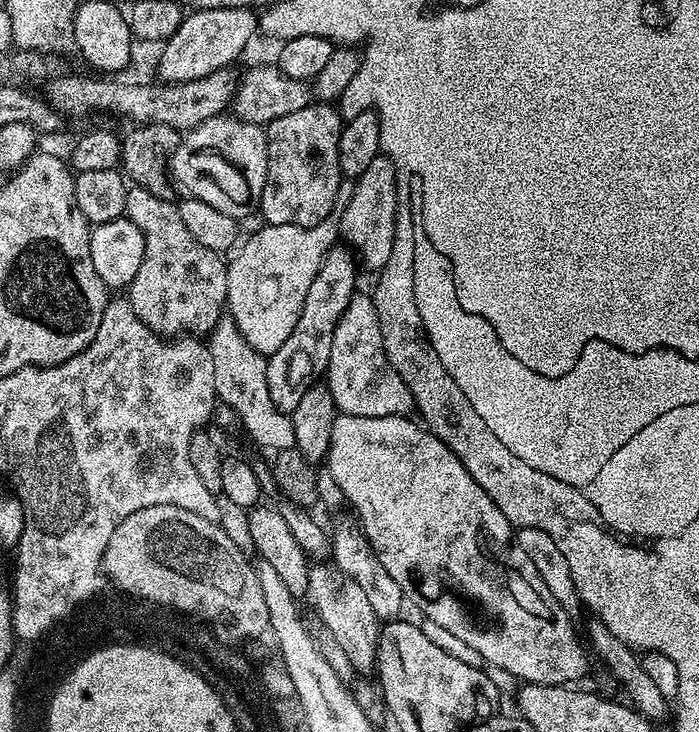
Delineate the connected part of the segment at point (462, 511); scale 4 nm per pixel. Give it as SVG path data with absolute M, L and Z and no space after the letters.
M337 415L336 421L330 430L330 446L326 457L327 475L334 478L338 490L345 501L352 503L356 510L356 516L363 534L372 547L373 554L378 561L386 568L387 573L398 582L402 590L405 601L412 604L421 612L420 616L450 630L455 637L462 638L469 646L480 653L485 665L493 664L496 668L501 668L504 672L509 672L512 676L517 676L517 681L530 684L554 684L557 686L568 686L572 680L580 680L588 672L589 653L585 645L580 645L580 640L576 637L576 632L572 629L573 617L558 606L554 594L550 594L550 589L542 578L538 578L538 570L534 570L534 562L526 558L526 550L518 546L514 535L514 526L508 520L506 514L492 501L489 489L483 488L478 480L475 480L467 473L466 467L449 450L444 443L438 439L433 432L429 432L427 427L421 426L415 419L408 416L387 416L386 418L362 418L361 416Z

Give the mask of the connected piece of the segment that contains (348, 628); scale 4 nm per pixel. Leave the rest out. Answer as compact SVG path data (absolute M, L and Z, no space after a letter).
M316 562L309 567L309 582L305 597L312 598L320 618L319 623L332 631L348 660L352 662L357 675L371 675L370 672L373 673L377 667L376 654L382 624L371 609L370 601L367 600L363 589L331 563Z

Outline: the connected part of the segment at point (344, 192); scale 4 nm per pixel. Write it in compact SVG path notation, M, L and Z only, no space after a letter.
M341 179L338 192L335 194L333 210L314 227L300 227L293 224L263 225L264 228L254 233L237 249L236 255L227 263L227 311L234 320L246 343L256 352L265 356L272 355L286 342L291 330L297 324L301 308L305 304L306 293L310 283L321 268L325 254L338 241L340 233L341 214L351 201L354 182L351 179Z

